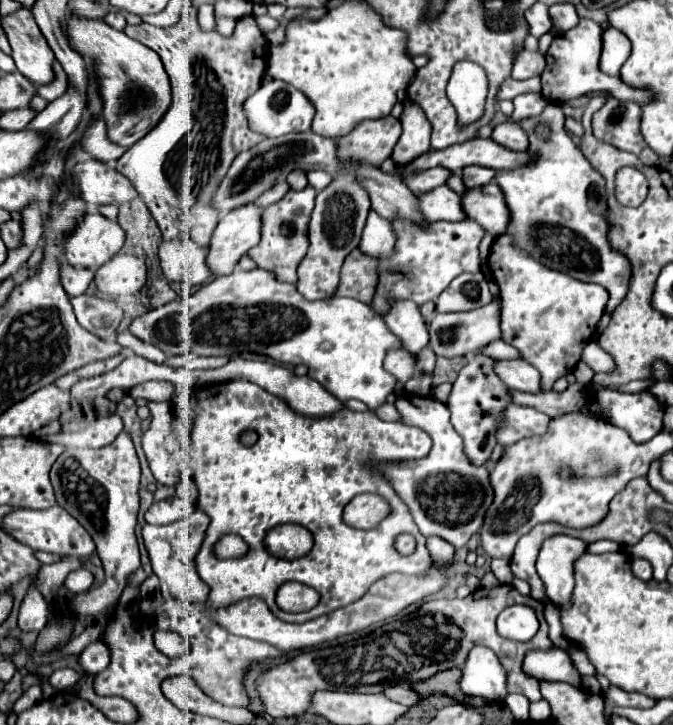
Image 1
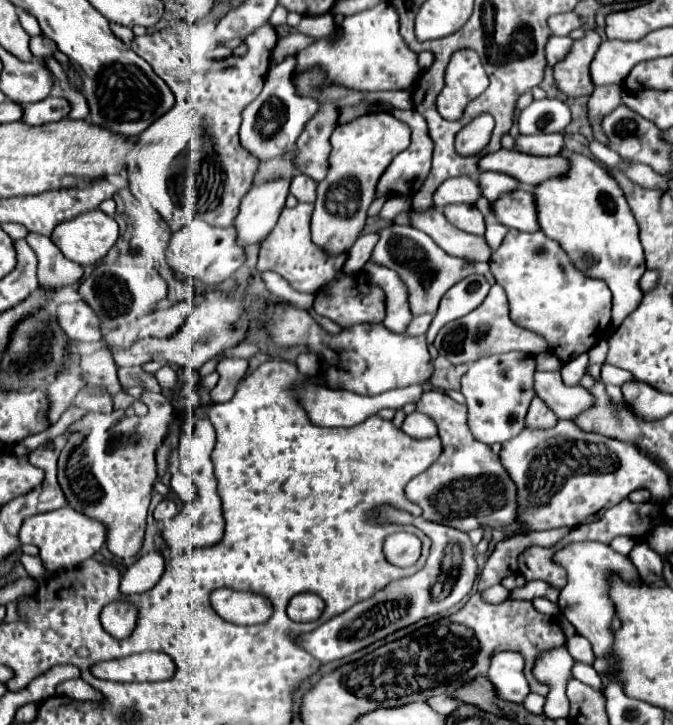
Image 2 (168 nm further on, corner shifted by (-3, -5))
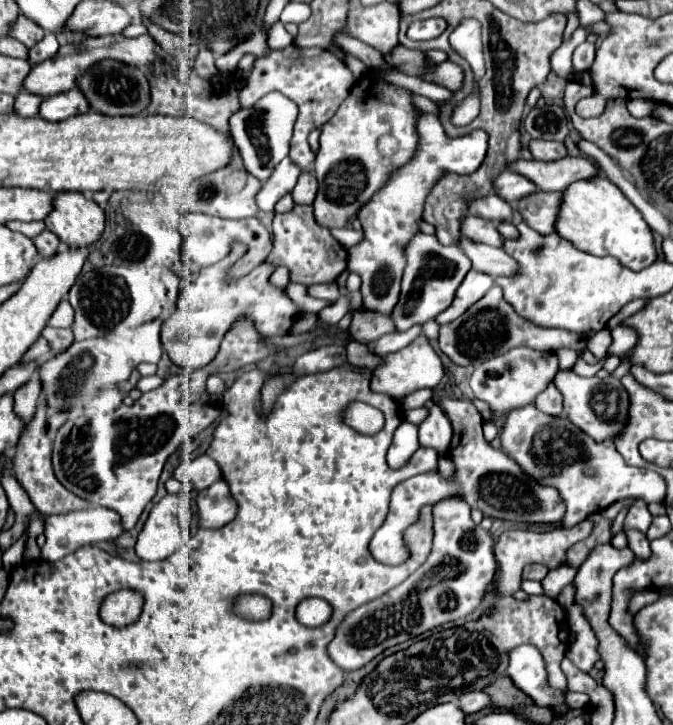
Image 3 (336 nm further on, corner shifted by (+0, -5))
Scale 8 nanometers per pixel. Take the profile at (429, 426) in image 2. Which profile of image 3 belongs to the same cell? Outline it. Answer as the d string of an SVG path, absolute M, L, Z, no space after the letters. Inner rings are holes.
M438 405L430 407L428 417L418 425L418 441L422 447L432 447L438 453L446 453L450 445L450 421Z

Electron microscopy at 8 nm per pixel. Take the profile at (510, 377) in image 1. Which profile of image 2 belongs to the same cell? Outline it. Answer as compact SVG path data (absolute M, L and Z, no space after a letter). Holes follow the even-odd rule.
M553 371L553 373L535 373L535 393L537 397L541 397L553 411L559 419L577 419L583 411L591 409L595 405L595 397L581 385L575 385L575 387L569 387L563 383L561 379L561 373L559 371Z

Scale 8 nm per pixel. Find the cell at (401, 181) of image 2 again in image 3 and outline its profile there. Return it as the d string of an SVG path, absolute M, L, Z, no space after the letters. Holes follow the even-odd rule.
M418 113L416 117L416 131L418 131L418 147L408 163L400 169L394 169L388 181L372 199L360 209L358 217L364 227L364 239L356 247L348 251L348 271L354 271L362 279L360 293L364 297L364 307L380 311L384 315L392 315L398 297L400 297L400 279L404 269L404 255L402 247L408 239L418 233L418 221L422 219L424 199L430 193L432 185L444 171L468 175L480 167L488 149L488 133L486 131L472 131L464 137L450 139L444 135L444 129L436 115Z

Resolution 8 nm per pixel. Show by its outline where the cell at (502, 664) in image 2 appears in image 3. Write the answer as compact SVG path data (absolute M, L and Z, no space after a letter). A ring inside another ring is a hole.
M520 645L510 651L506 675L512 679L512 683L516 683L516 687L520 687L520 691L526 691L526 695L538 707L556 707L564 703L564 693L548 687L542 655L532 645Z

